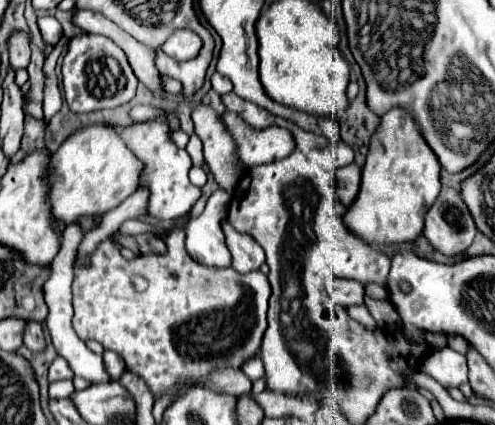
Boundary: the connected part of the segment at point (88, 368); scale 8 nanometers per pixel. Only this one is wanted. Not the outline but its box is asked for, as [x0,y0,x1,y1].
[43,223,111,383]

